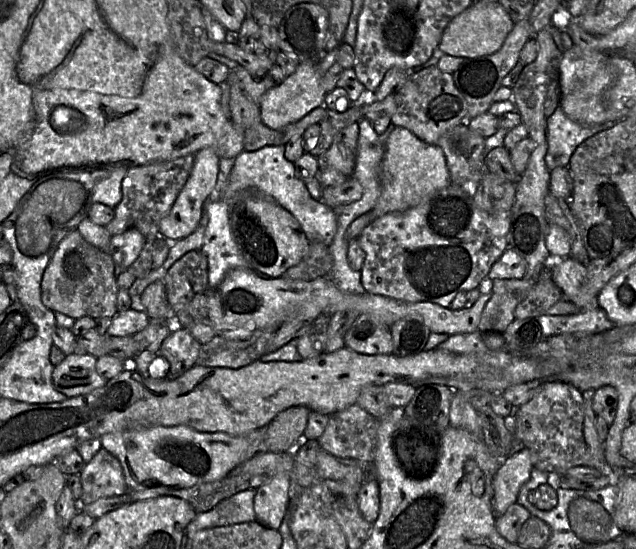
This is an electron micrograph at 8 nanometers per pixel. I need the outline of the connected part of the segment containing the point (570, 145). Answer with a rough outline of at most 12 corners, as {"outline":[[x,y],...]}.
{"outline":[[558,106],[547,121],[546,166],[568,167],[576,148],[615,124],[582,125]]}

